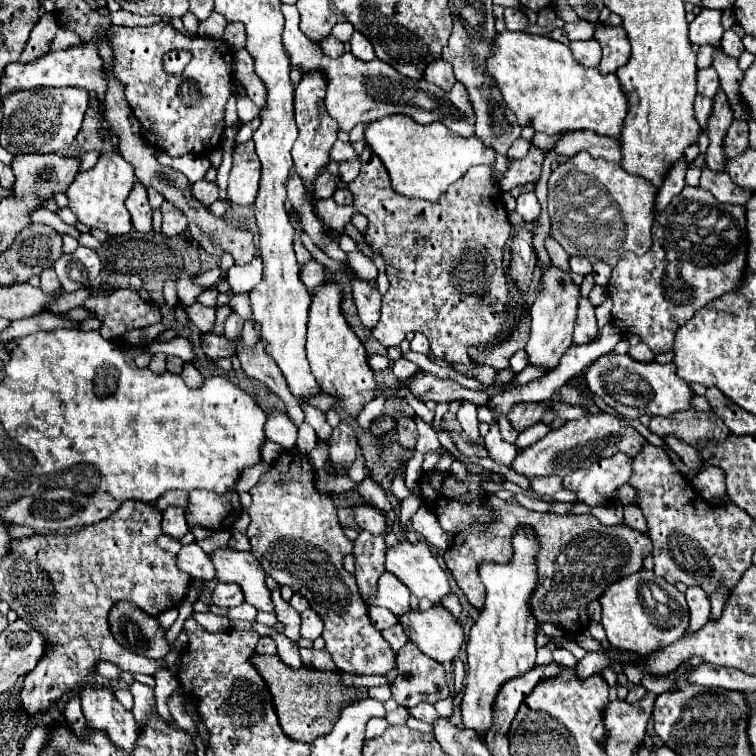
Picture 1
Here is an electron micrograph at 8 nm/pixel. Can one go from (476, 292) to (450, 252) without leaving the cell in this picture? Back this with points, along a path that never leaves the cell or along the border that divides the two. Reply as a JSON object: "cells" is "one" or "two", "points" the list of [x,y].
{"cells":"one","points":[[474,268]]}

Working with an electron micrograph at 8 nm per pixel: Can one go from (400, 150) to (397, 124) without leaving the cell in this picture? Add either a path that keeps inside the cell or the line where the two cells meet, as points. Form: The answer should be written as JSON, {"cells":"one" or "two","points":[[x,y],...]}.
{"cells":"one","points":[[401,137]]}

